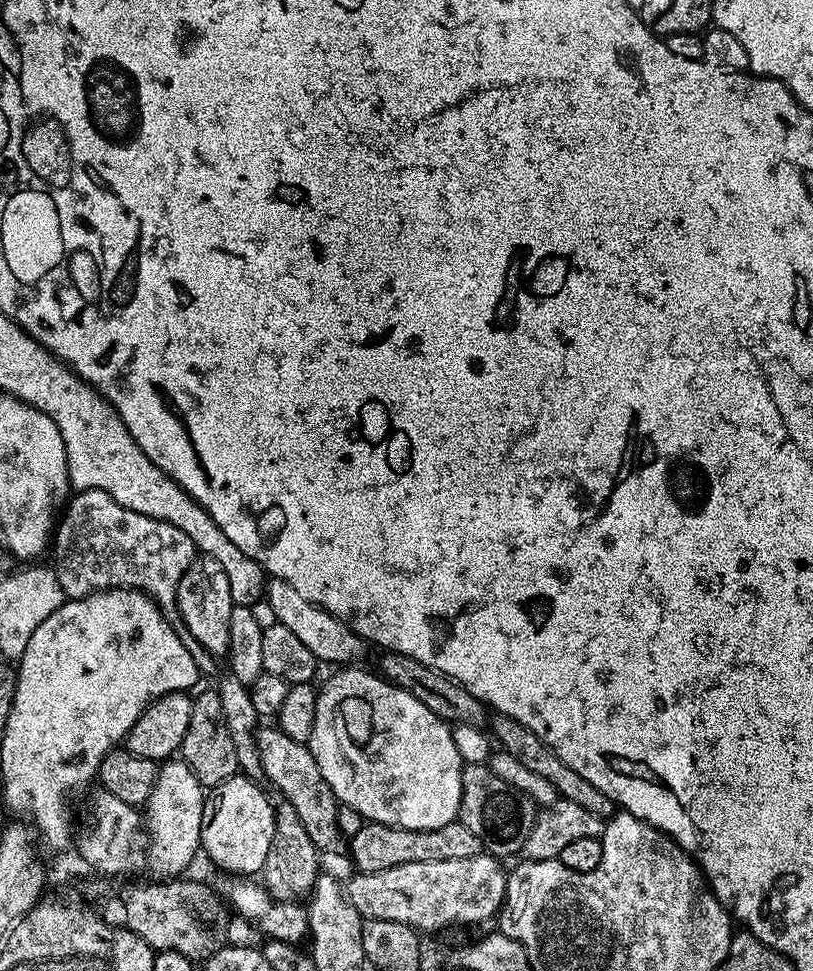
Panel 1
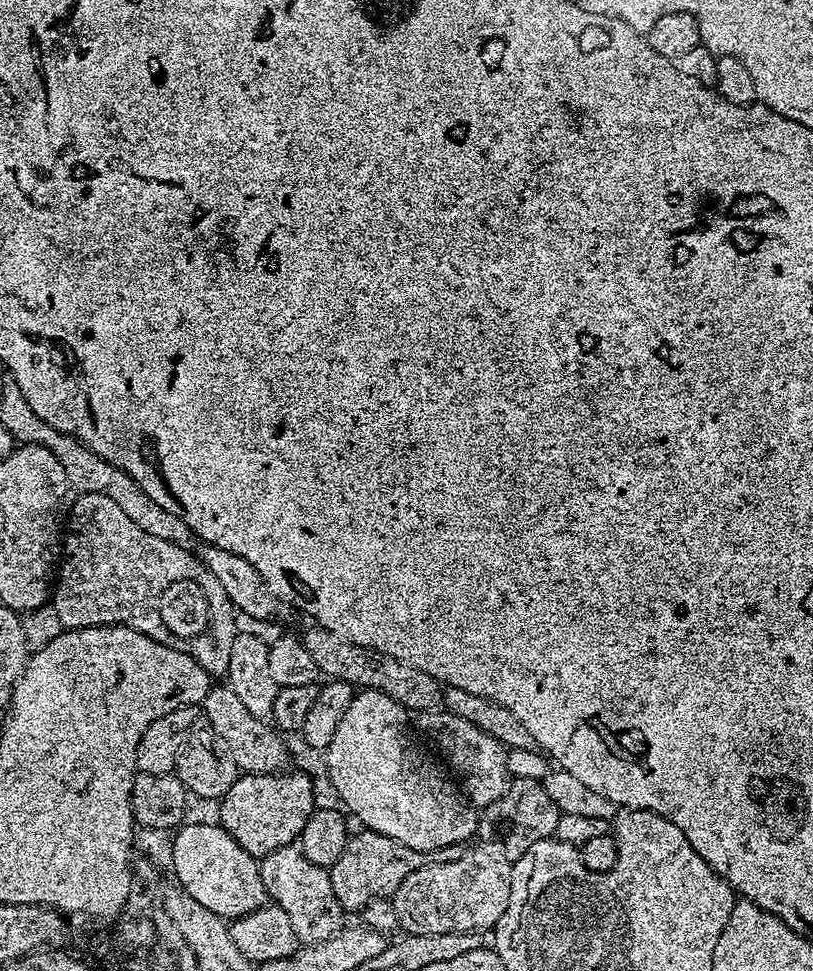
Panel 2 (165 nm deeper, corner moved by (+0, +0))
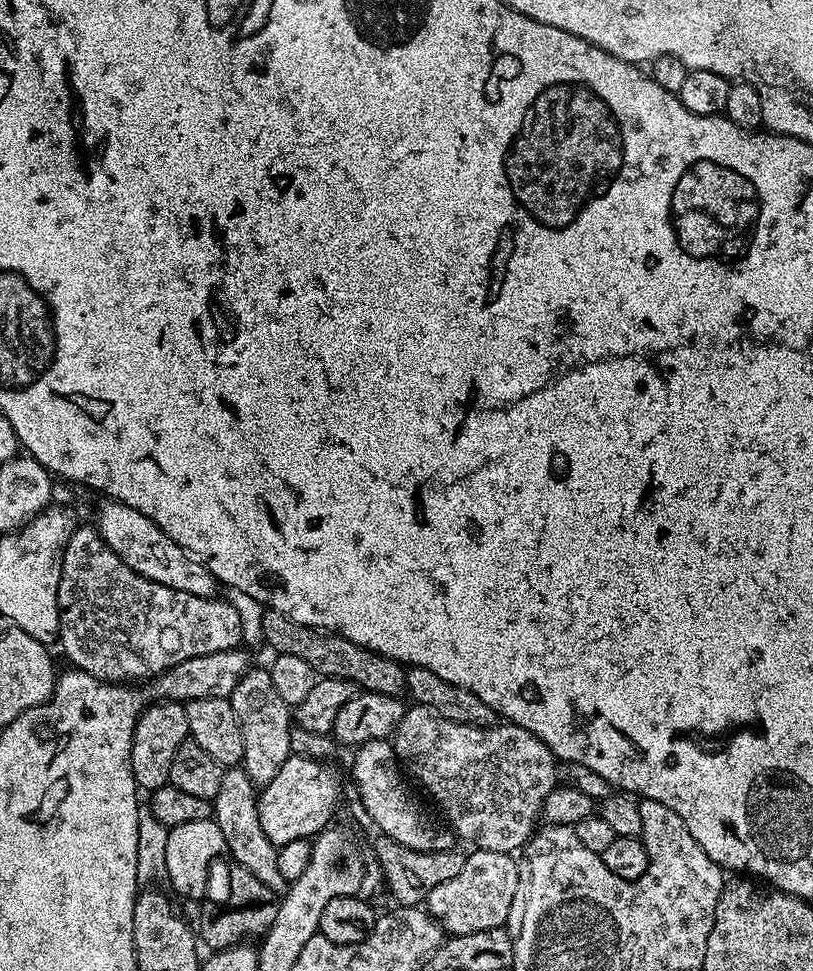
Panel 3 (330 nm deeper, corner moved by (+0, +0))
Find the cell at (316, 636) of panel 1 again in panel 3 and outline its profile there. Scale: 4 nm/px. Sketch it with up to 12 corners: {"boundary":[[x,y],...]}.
{"boundary":[[104,502],[94,527],[138,574],[217,595],[207,564],[146,514]]}

